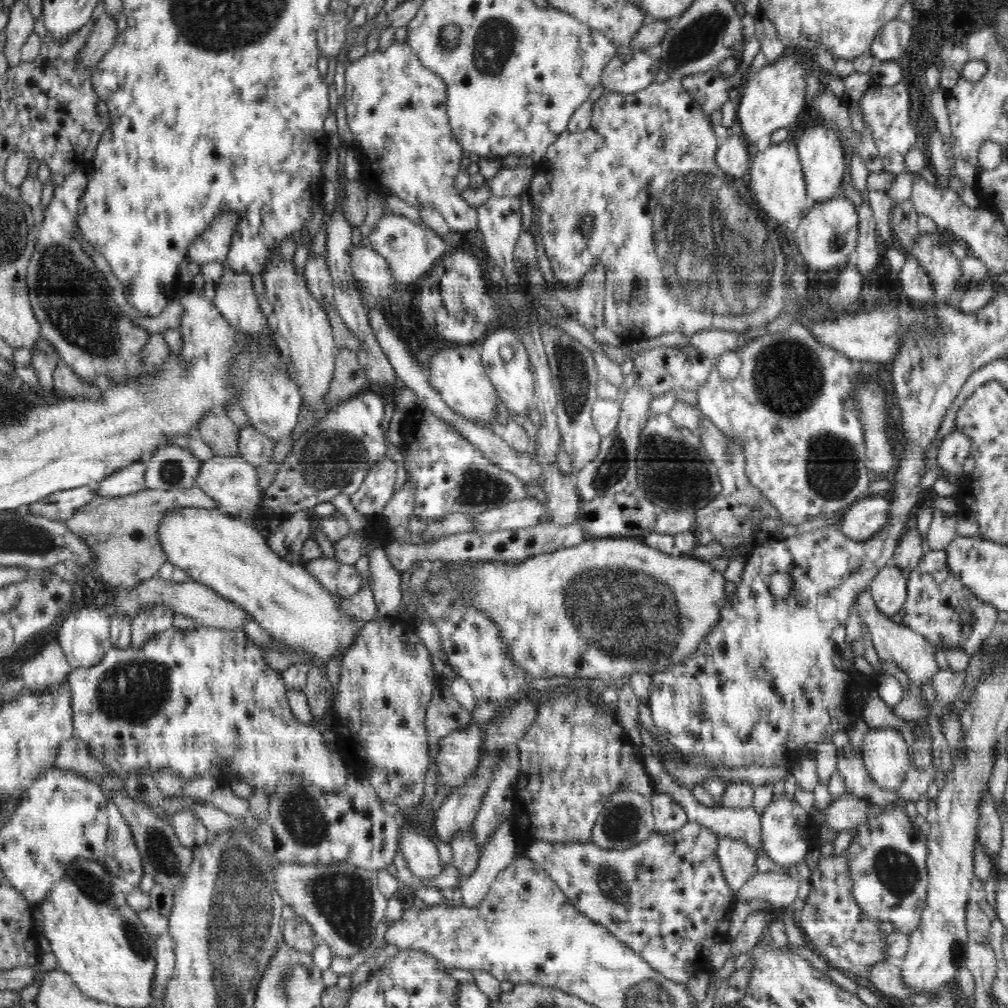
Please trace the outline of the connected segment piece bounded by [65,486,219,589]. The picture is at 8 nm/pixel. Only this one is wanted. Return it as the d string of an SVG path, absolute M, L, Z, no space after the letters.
M146 487L140 492L121 497L102 497L96 495L92 502L79 506L66 520L66 526L80 537L95 554L94 570L96 580L102 580L110 587L132 589L138 584L157 576L158 570L167 560L167 554L162 550L159 536L157 536L157 524L170 509L182 507L194 507L195 509L218 509L218 502L208 496L200 487L189 489L150 489Z

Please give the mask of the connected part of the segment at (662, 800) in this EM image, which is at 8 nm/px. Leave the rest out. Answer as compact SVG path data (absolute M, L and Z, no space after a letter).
M654 791L650 799L658 833L678 830L688 821L686 811L669 794Z

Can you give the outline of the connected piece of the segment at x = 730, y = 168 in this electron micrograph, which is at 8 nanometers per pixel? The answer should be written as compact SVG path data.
M733 129L726 142L716 151L716 163L728 178L735 181L745 180L750 166L748 143L743 136Z

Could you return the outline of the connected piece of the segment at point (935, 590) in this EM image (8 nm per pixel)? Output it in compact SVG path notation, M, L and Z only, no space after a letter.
M946 549L926 550L920 562L908 573L907 600L899 612L902 616L902 624L921 634L934 647L942 651L958 648L971 657L978 650L983 650L983 642L992 634L996 623L999 621L998 613L999 611L994 606L988 606L986 602L981 602L971 593L970 588L964 587L958 576L950 571Z

